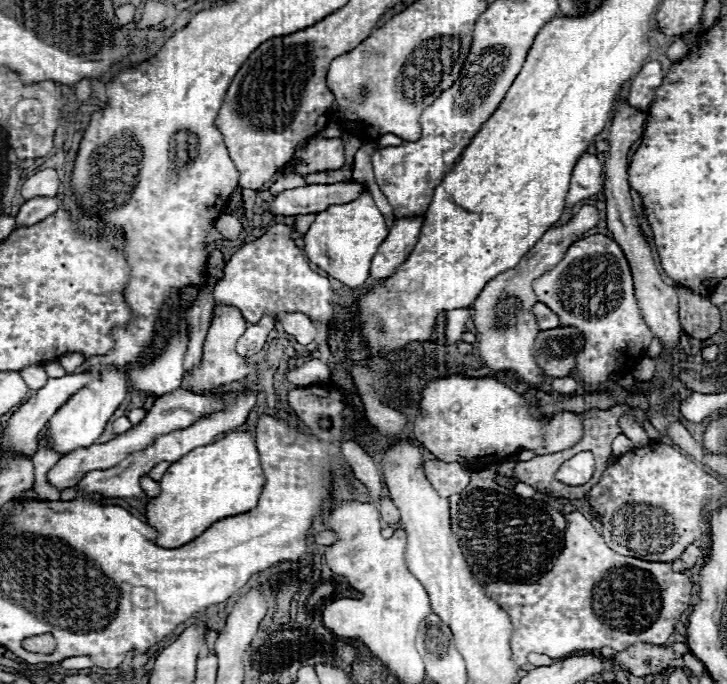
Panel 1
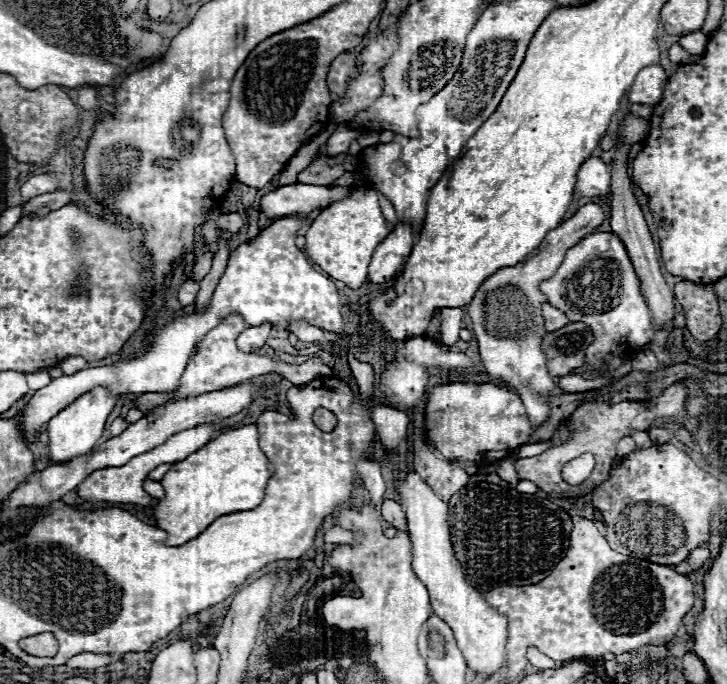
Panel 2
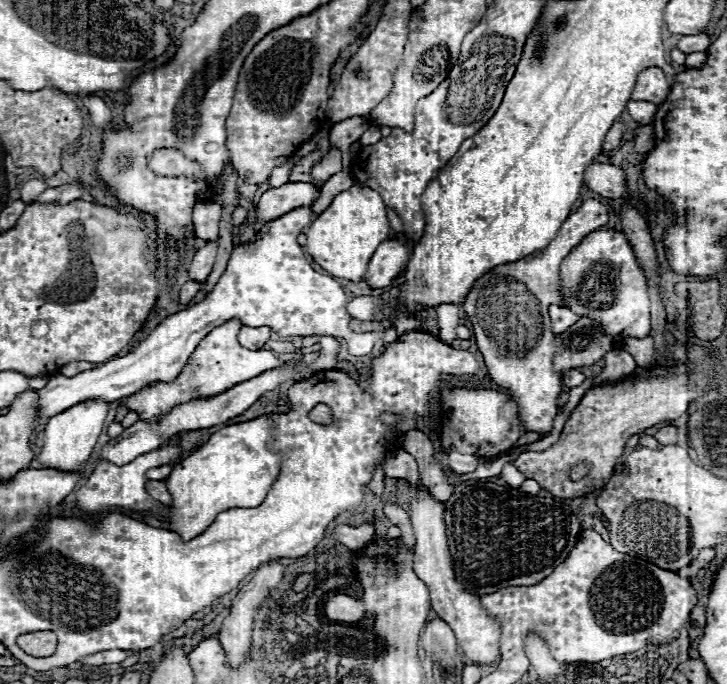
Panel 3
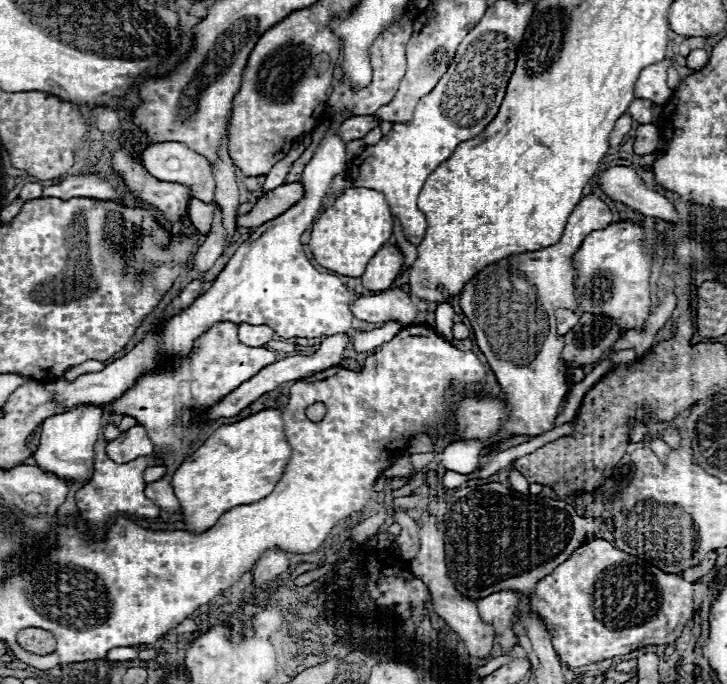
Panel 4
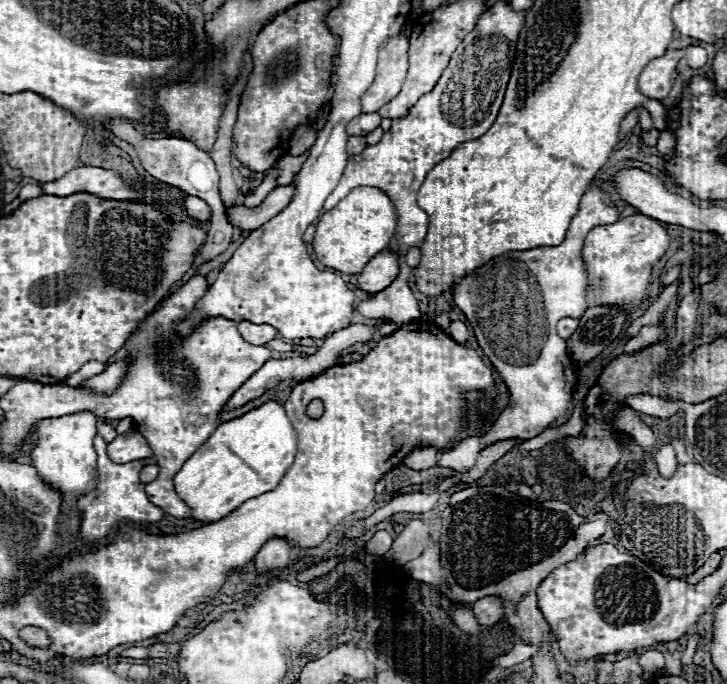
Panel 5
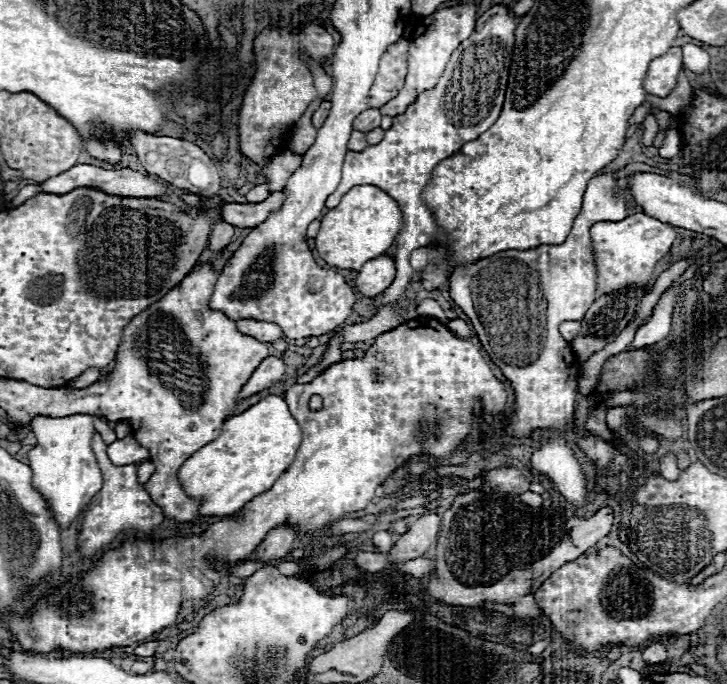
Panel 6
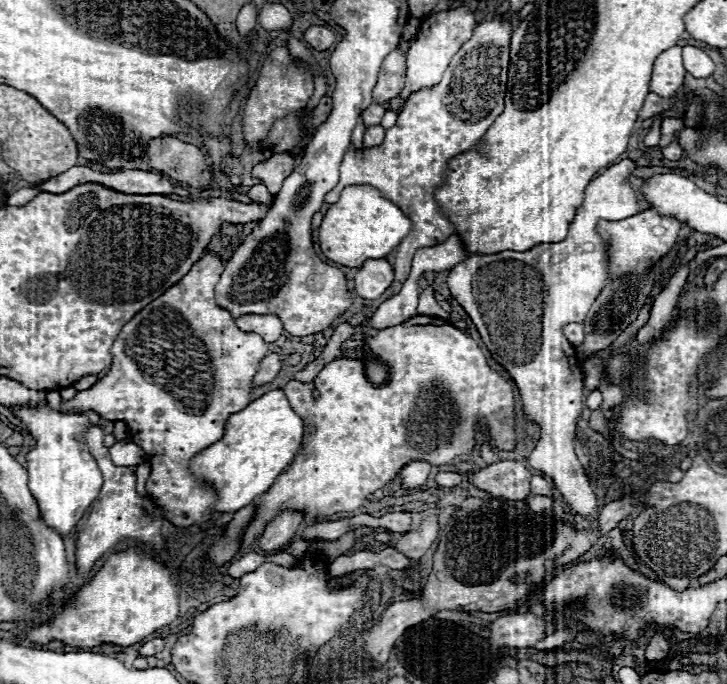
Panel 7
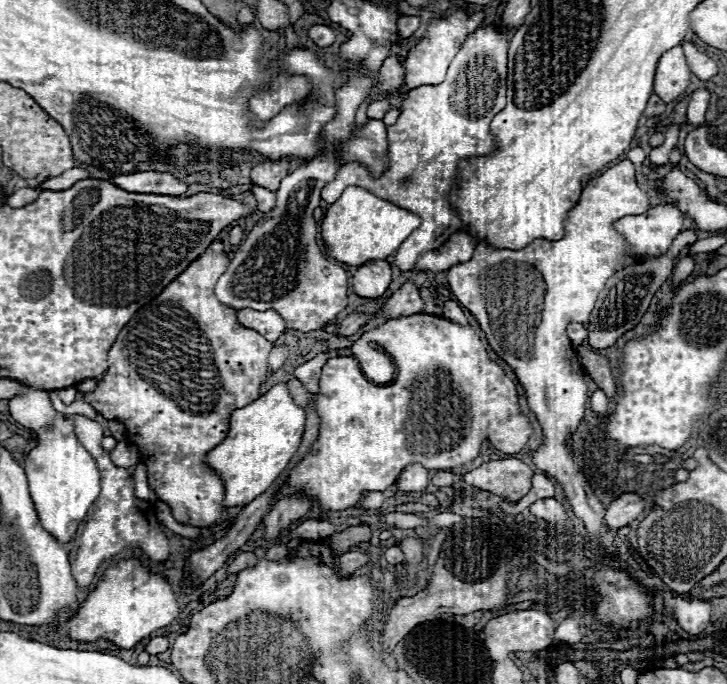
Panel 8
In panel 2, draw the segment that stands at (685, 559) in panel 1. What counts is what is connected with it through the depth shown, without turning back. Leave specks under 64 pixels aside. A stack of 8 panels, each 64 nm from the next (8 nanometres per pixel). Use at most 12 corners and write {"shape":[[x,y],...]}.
{"shape":[[696,548],[684,564],[674,566],[678,574],[698,570],[710,560],[708,548]]}

